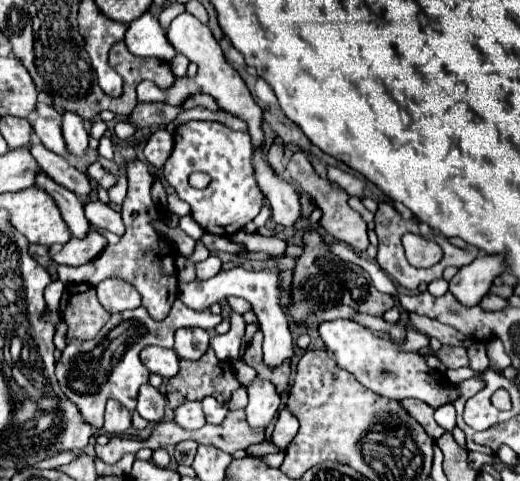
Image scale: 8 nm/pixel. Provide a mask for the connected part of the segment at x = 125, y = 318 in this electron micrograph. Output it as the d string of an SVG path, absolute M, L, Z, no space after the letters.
M179 299L173 303L165 321L153 321L145 307L115 313L93 341L71 341L65 347L55 371L57 381L63 387L63 393L79 407L85 421L101 429L103 409L109 399L117 399L129 411L135 409L139 387L149 381L149 369L139 359L139 351L143 347L173 347L173 333L179 327L201 327L213 331L221 321L221 315L213 315L209 311L193 311L185 307Z

